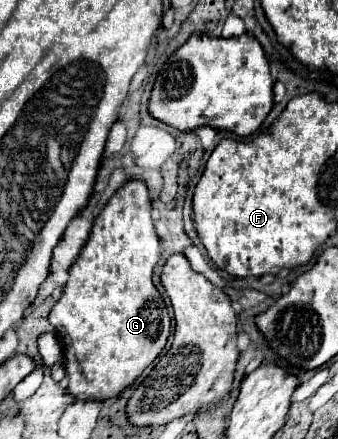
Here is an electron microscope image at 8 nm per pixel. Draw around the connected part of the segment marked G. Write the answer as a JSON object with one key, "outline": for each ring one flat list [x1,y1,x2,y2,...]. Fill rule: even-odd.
{"outline":[[142,181,124,183,94,219,90,239,70,269,60,301,50,311,50,323,64,343,68,393,74,399,118,397,166,345,170,317,152,283,160,241,150,213,146,185]]}

